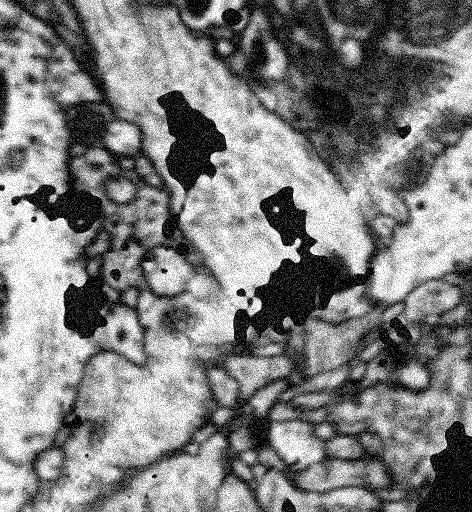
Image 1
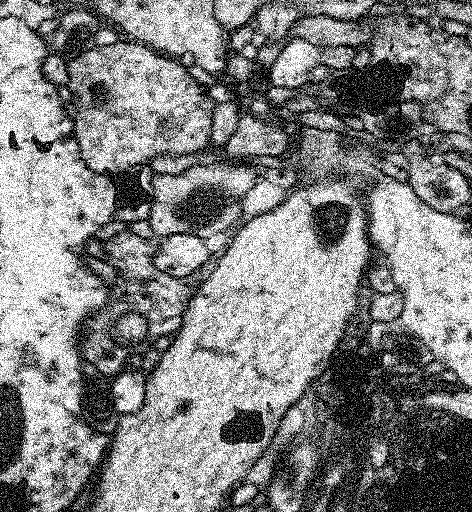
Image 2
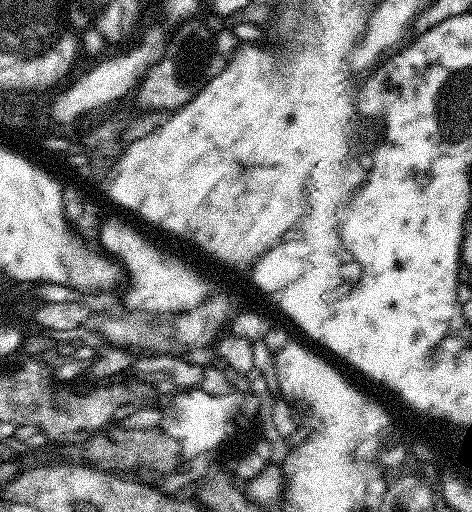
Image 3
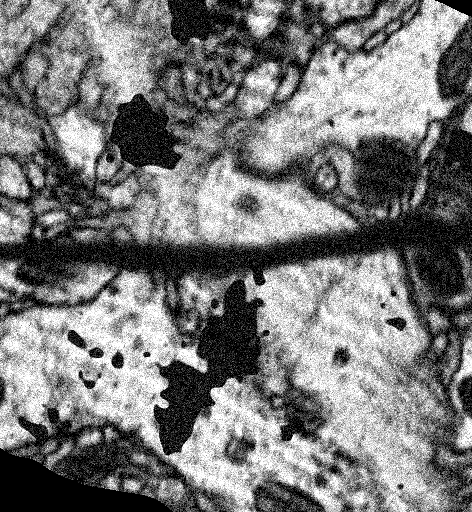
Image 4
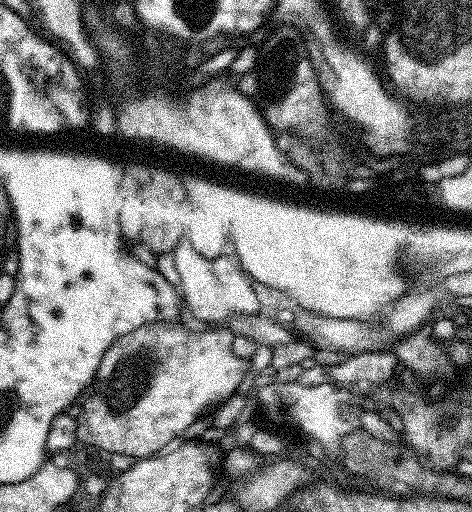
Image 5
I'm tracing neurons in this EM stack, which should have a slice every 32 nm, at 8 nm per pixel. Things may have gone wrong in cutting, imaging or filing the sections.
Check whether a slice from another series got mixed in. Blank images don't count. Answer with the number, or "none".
none

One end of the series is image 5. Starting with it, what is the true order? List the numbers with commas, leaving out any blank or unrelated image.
5, 3, 4, 1, 2

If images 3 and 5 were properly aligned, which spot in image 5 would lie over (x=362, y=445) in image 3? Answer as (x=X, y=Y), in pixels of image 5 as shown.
(x=124, y=459)

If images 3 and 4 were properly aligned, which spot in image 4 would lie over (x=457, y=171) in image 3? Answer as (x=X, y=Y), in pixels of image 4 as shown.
(x=228, y=485)

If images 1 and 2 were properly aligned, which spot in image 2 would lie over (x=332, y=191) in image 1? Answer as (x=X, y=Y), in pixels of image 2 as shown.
(x=336, y=324)

